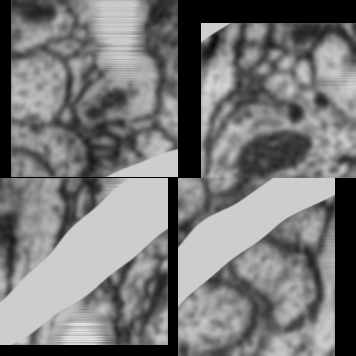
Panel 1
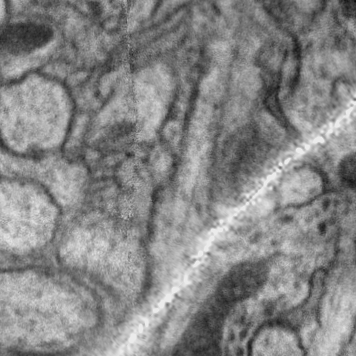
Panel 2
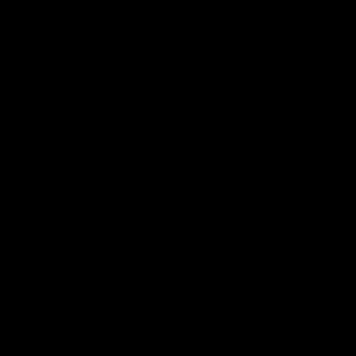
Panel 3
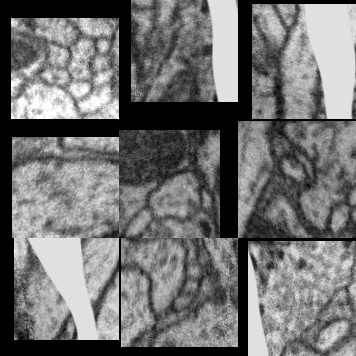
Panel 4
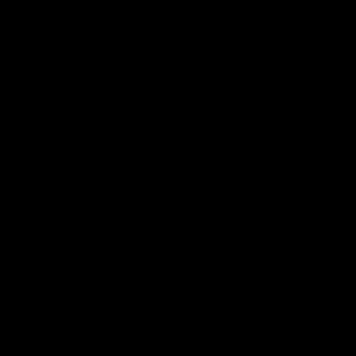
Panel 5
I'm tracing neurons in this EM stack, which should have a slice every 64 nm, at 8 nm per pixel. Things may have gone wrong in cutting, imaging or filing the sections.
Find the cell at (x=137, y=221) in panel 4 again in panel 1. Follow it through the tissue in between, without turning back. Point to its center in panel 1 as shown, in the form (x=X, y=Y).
(x=304, y=73)

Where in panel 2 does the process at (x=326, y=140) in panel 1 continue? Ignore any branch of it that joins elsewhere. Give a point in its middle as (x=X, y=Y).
(x=250, y=278)

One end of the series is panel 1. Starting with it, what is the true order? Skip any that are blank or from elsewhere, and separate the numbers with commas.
1, 2, 4

